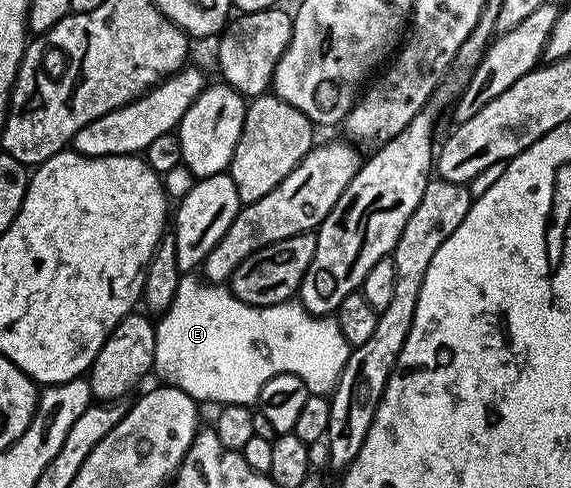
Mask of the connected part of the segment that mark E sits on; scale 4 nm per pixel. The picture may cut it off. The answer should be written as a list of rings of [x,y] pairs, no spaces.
[[[193,272],[182,273],[181,279],[179,280],[179,288],[175,292],[175,300],[166,308],[164,314],[160,315],[156,327],[153,370],[156,371],[156,373],[161,373],[160,381],[162,383],[177,386],[183,392],[187,392],[187,396],[194,398],[198,404],[205,404],[205,401],[209,401],[226,406],[230,406],[231,404],[249,406],[250,404],[256,403],[258,396],[261,395],[263,384],[267,384],[267,380],[271,380],[280,374],[294,374],[295,376],[299,376],[307,384],[310,394],[328,395],[333,387],[337,385],[337,381],[341,379],[341,373],[351,353],[351,348],[347,344],[343,332],[339,332],[339,324],[337,323],[336,317],[313,314],[310,310],[305,309],[300,301],[297,300],[280,302],[274,306],[252,306],[236,298],[228,285],[207,282],[204,277],[198,276]]]

